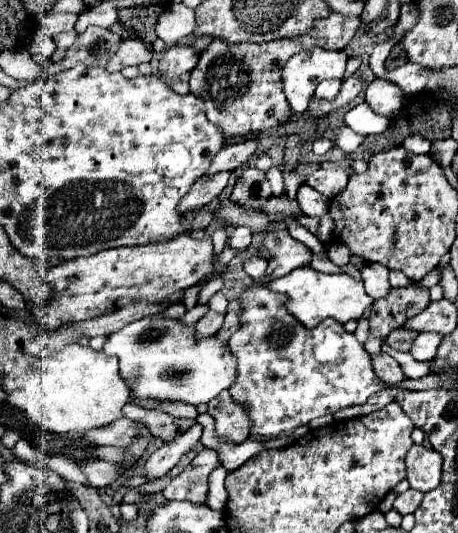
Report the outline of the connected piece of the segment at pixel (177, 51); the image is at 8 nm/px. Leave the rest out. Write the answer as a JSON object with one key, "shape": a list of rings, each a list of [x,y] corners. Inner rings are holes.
{"shape":[[[171,46],[159,60],[161,78],[167,82],[179,80],[183,74],[191,72],[199,62],[199,52],[193,46]]]}

